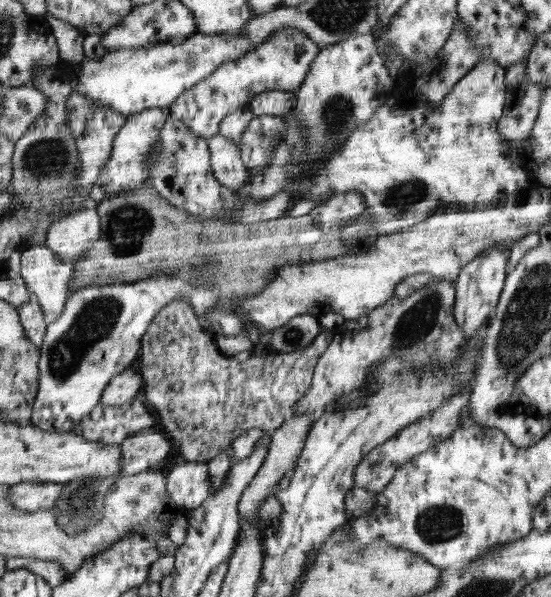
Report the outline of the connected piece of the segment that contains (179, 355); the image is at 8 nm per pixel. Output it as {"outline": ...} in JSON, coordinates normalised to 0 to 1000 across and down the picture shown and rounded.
{"outline":[[[341,499],[316,503],[279,531],[263,563],[256,570],[254,626],[261,637],[261,663],[269,680],[287,697],[287,715],[294,724],[314,734],[316,747],[327,750],[334,771],[361,776],[377,774],[401,754],[421,767],[425,732],[454,719],[499,722],[528,695],[528,683],[563,650],[570,620],[583,593],[597,583],[608,554],[586,549],[583,558],[548,586],[526,591],[495,593],[483,600],[456,596],[443,606],[432,606],[425,598],[407,596],[392,578],[388,563],[363,543],[358,526],[348,519]]]}

